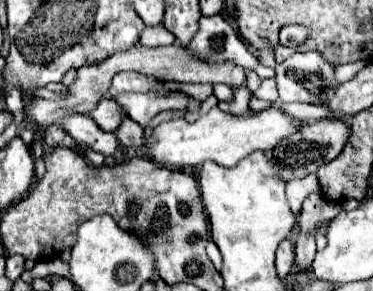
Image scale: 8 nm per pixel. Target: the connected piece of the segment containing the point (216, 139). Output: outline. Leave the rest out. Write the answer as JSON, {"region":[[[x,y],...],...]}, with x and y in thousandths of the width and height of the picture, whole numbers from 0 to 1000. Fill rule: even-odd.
{"region":[[[576,364],[523,419],[501,419],[491,405],[432,419],[405,460],[410,488],[394,502],[394,543],[416,564],[442,564],[458,577],[534,570],[555,550],[625,577],[641,550],[678,529],[684,515],[732,509],[743,488],[786,460],[791,440],[796,419],[775,412],[743,364],[727,364],[721,378],[700,378],[673,399],[619,399]]]}

